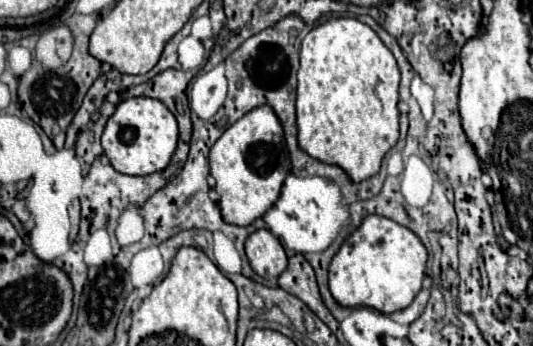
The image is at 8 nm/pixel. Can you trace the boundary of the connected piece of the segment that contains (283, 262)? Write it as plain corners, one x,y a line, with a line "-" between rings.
258,229
246,239
246,255
252,269
264,279
276,279
288,265
280,239
268,229

